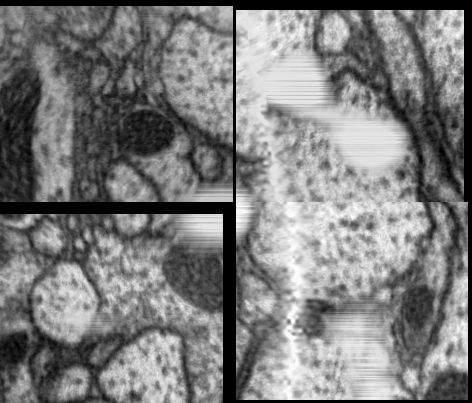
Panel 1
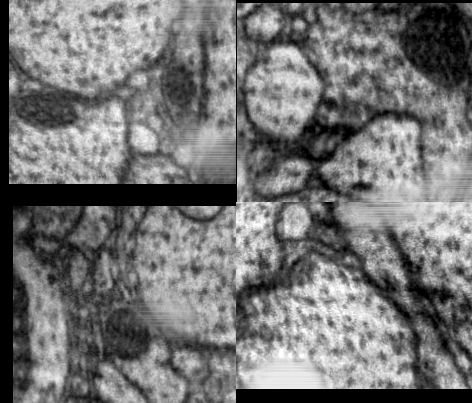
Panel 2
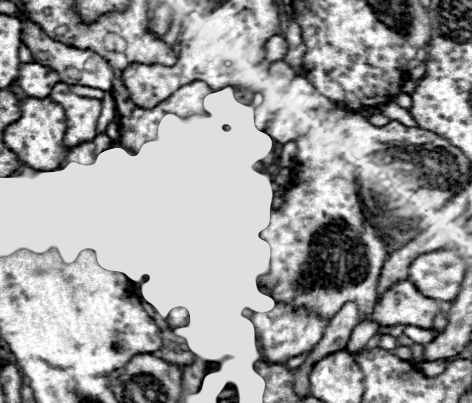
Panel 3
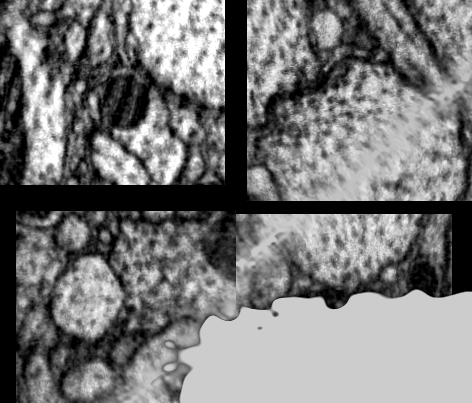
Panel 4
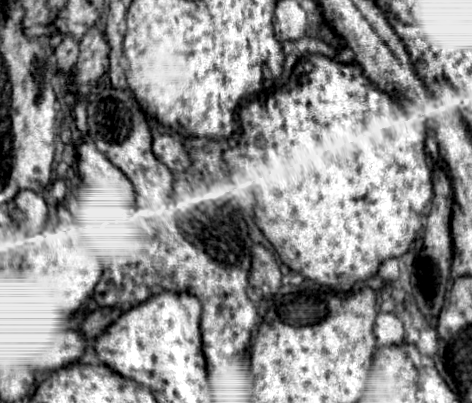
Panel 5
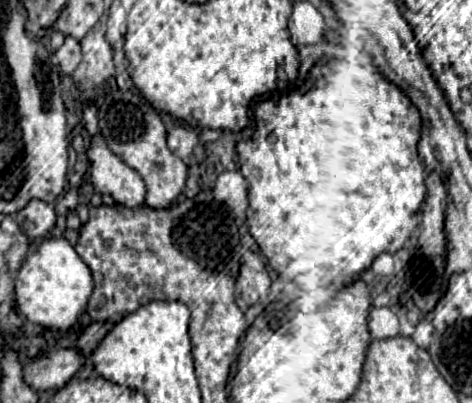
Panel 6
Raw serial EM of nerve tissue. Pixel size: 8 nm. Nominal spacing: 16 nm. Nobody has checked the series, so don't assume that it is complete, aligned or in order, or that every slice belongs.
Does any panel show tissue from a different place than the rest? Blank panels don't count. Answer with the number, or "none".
3

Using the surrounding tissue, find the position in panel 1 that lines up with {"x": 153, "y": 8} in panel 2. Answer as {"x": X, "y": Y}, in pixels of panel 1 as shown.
{"x": 403, "y": 222}

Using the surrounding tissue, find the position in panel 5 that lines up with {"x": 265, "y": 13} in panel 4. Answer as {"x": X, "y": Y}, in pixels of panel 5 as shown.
{"x": 233, "y": 3}

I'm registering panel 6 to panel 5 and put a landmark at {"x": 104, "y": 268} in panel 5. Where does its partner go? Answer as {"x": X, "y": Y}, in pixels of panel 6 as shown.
{"x": 96, "y": 282}

